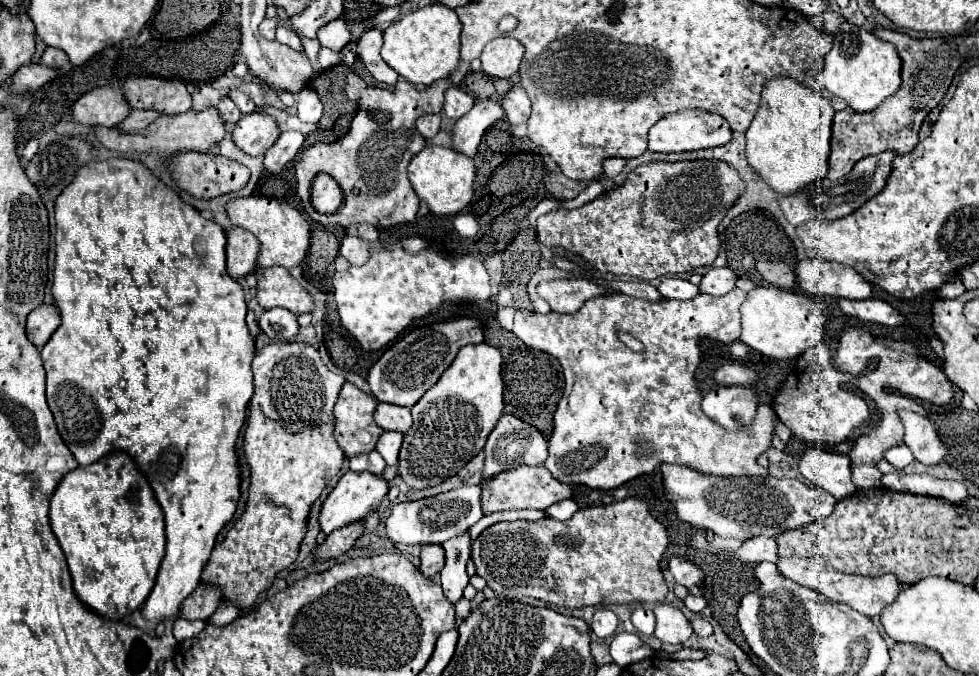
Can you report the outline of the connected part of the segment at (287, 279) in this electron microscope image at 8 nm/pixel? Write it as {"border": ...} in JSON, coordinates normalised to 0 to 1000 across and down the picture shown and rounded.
{"border":[[[263,396],[263,447],[267,456],[293,456],[299,464],[320,459],[320,441],[291,396]]]}

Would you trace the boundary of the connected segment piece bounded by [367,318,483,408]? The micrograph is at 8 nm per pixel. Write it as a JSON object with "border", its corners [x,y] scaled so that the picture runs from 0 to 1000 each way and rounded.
{"border":[[[467,470],[459,476],[422,485],[399,515],[395,515],[377,547],[375,565],[379,571],[379,583],[387,595],[420,604],[448,562],[453,547],[463,536],[469,515],[481,506],[493,506],[493,482],[489,473],[483,470]]]}

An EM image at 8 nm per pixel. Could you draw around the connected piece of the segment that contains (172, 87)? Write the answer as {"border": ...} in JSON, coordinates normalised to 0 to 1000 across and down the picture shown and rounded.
{"border":[[[130,112],[126,142],[136,163],[160,163],[166,169],[191,166],[195,160],[195,139],[183,118],[169,118],[158,112]]]}

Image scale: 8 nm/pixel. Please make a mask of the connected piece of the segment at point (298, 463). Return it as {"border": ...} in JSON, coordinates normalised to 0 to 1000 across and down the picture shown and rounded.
{"border":[[[277,506],[260,521],[258,530],[260,583],[254,598],[254,621],[248,645],[248,666],[256,695],[256,722],[250,757],[232,787],[230,799],[218,811],[205,858],[222,864],[228,885],[242,891],[248,902],[260,893],[265,876],[273,873],[285,843],[301,831],[305,805],[314,787],[314,763],[318,746],[326,737],[330,722],[348,695],[350,666],[342,654],[342,615],[340,601],[352,559],[338,550],[326,530],[326,521],[312,506]]]}

